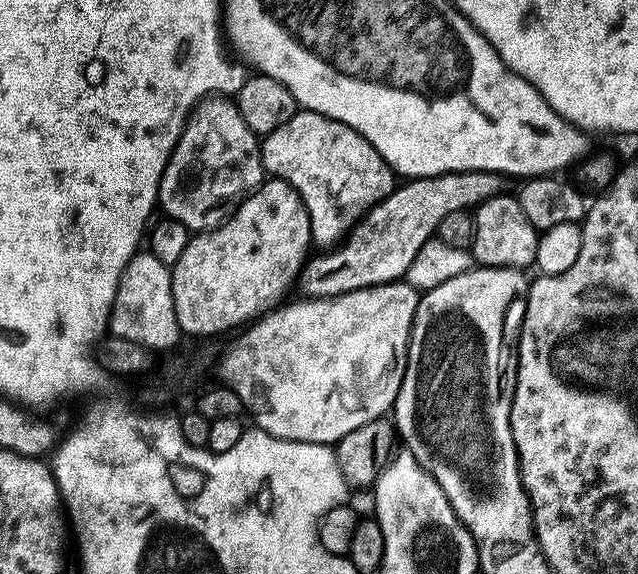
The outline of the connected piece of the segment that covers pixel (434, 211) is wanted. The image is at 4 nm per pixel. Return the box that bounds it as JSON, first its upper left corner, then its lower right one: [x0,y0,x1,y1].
[299,170,503,298]

